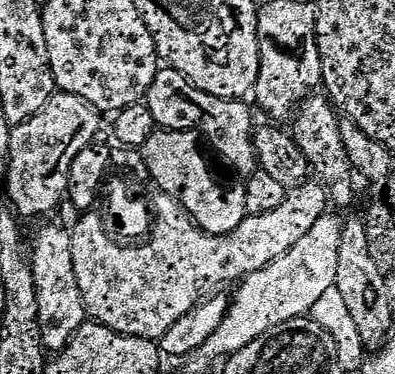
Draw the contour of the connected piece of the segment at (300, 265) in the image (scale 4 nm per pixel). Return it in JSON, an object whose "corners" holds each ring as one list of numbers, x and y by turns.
{"corners":[[337,213,319,217,311,230,297,244,291,245,283,257,240,280,238,291,229,299,223,325,219,325,213,334,211,348,215,354,228,357,239,353,239,349,247,349,251,341,263,337,263,333,292,319,308,316,315,301,319,301,327,289,336,287,343,219,333,214]]}

